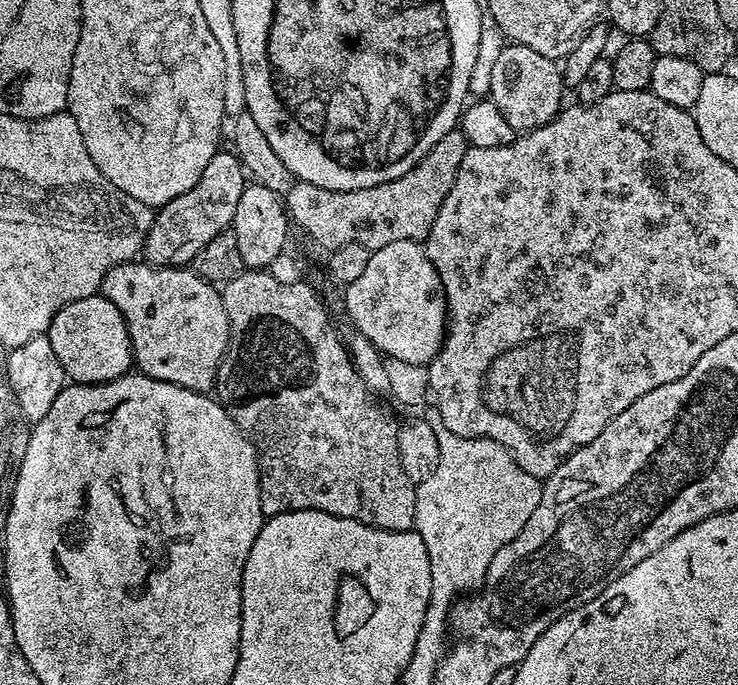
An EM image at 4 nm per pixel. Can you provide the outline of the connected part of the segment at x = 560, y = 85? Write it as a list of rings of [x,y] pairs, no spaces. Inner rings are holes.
[[[508,42],[491,71],[488,96],[496,103],[498,110],[502,110],[502,118],[510,122],[512,129],[523,134],[546,126],[561,112],[560,99],[564,91],[566,85],[557,61],[546,58],[546,54],[538,54],[538,50],[530,50],[530,46]]]

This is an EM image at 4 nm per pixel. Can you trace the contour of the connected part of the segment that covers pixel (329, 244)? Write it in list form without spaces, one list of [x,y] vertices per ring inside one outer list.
[[[447,132],[402,178],[362,190],[326,190],[301,180],[293,183],[286,195],[286,211],[291,223],[324,250],[346,246],[346,242],[358,242],[373,250],[390,246],[390,242],[423,242],[428,239],[430,226],[434,226],[434,218],[438,218],[438,210],[442,210],[442,202],[446,202],[446,194],[450,194],[450,186],[454,186],[454,174],[458,174],[469,147],[463,132]]]

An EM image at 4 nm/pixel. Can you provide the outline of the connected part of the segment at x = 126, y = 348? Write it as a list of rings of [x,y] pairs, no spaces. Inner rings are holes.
[[[103,294],[70,302],[54,314],[47,333],[50,347],[62,362],[65,377],[73,384],[108,384],[133,371],[132,343],[126,322]]]

